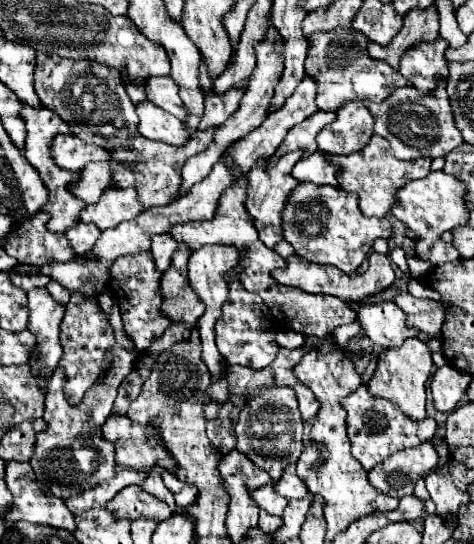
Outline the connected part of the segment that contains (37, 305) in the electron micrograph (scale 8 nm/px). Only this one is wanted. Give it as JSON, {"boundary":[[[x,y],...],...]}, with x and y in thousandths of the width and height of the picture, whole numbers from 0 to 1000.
{"boundary":[[[82,531],[61,542],[61,608],[78,619],[82,671],[116,678],[133,653],[124,627],[124,590],[133,586],[133,564],[116,557],[99,531]]]}

